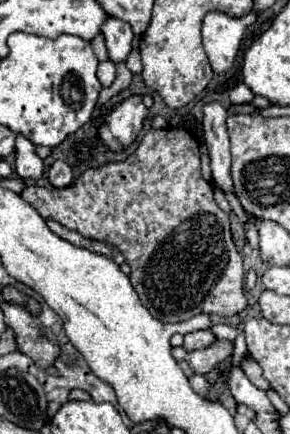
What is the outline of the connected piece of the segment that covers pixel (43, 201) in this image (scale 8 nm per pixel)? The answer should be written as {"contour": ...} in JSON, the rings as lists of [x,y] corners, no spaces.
{"contour":[[[165,128],[165,130],[149,130],[143,140],[139,142],[137,150],[123,162],[117,164],[107,164],[103,168],[91,168],[85,174],[81,174],[75,184],[67,186],[67,188],[41,188],[41,186],[27,186],[21,196],[43,216],[49,220],[55,220],[59,224],[63,224],[69,230],[79,232],[85,238],[93,238],[99,242],[109,242],[119,246],[119,250],[125,254],[127,264],[131,266],[131,284],[135,288],[135,292],[141,298],[141,304],[151,312],[153,318],[161,320],[161,322],[183,322],[189,320],[191,316],[197,316],[201,312],[205,314],[221,314],[221,316],[233,316],[237,312],[241,312],[247,306],[247,298],[245,298],[245,288],[243,288],[243,280],[245,280],[245,270],[243,270],[243,260],[239,256],[239,252],[235,250],[235,244],[231,240],[231,232],[229,232],[229,216],[217,206],[217,202],[213,200],[213,190],[209,186],[209,182],[201,176],[201,160],[199,160],[199,142],[195,136],[191,136],[187,130],[183,128]]]}

